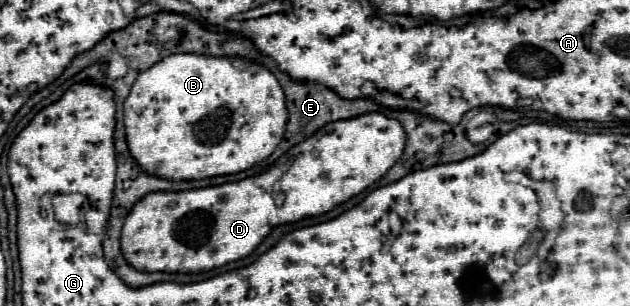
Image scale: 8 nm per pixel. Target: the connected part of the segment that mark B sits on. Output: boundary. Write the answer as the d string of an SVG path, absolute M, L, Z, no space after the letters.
M172 54L170 58L156 62L150 70L144 70L136 78L128 98L124 100L124 130L126 130L126 142L128 142L128 150L130 150L132 158L138 162L138 166L142 166L142 170L146 170L146 174L154 174L154 176L166 178L166 180L202 180L202 178L212 178L212 176L238 174L238 172L244 172L248 168L260 164L262 160L266 160L274 152L274 148L282 140L286 120L288 120L286 98L284 98L284 92L282 92L278 80L264 66L260 66L260 64L256 66L256 64L246 62L242 58L212 58L212 56L198 56L198 54Z

